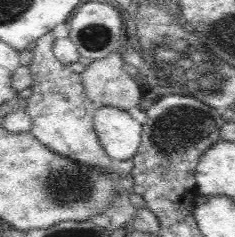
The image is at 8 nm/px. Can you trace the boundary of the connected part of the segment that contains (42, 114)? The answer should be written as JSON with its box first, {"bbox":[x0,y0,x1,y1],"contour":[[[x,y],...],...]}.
{"bbox":[23,33,114,171],"contour":[[[47,33],[37,40],[33,48],[33,60],[28,65],[32,74],[31,94],[25,98],[23,109],[29,120],[29,132],[49,150],[68,156],[89,166],[101,166],[109,171],[114,167],[111,157],[104,151],[94,129],[95,105],[85,96],[81,75],[75,73],[66,64],[55,58],[52,46],[53,33]]]}

